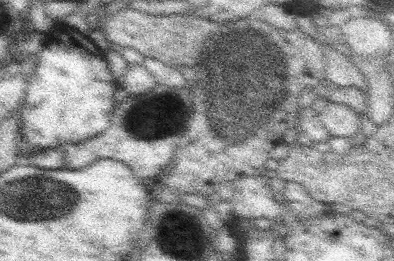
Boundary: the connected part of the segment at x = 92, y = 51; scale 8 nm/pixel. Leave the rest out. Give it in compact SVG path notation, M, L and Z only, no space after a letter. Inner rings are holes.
M66 24L46 33L43 50L34 56L35 68L29 73L29 84L21 111L22 144L20 162L41 149L58 148L94 138L110 125L117 106L115 90L118 80L101 50L88 36Z

